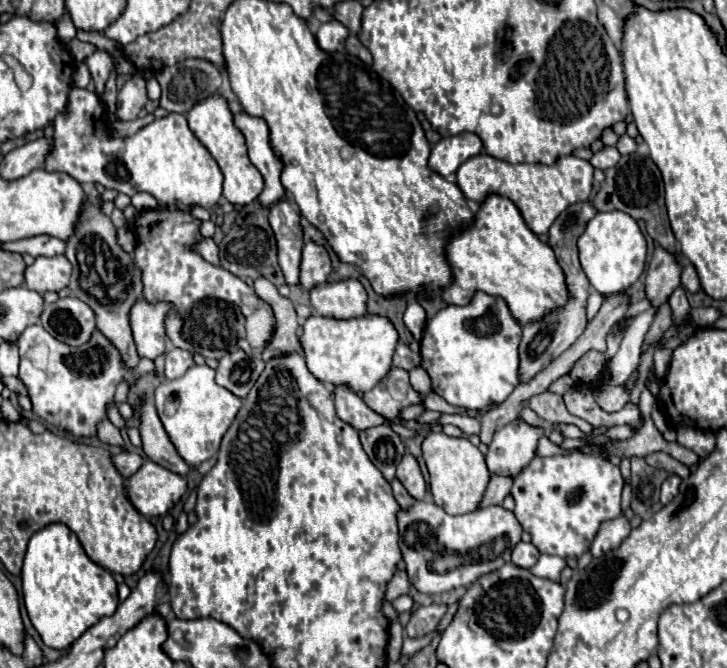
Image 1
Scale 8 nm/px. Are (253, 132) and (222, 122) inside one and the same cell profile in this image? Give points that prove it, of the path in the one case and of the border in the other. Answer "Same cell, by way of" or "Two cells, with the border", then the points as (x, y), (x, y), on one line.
Two cells, with the border (233, 115), (234, 126), (244, 135), (250, 162), (256, 166), (264, 177), (264, 189), (260, 196), (258, 196), (257, 201)

